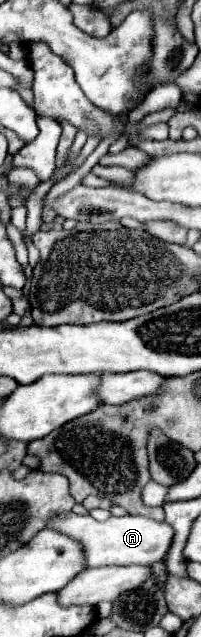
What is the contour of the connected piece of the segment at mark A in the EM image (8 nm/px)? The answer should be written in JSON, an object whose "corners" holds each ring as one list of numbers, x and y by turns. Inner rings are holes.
{"corners":[[62,513,54,515,48,527,58,529,78,541,82,541,86,549,88,567,102,567,102,565,152,565,162,561,172,545,174,529,166,521,154,521,142,515,124,515,124,517,110,517,106,521,96,521,90,515,76,515,76,513]]}

